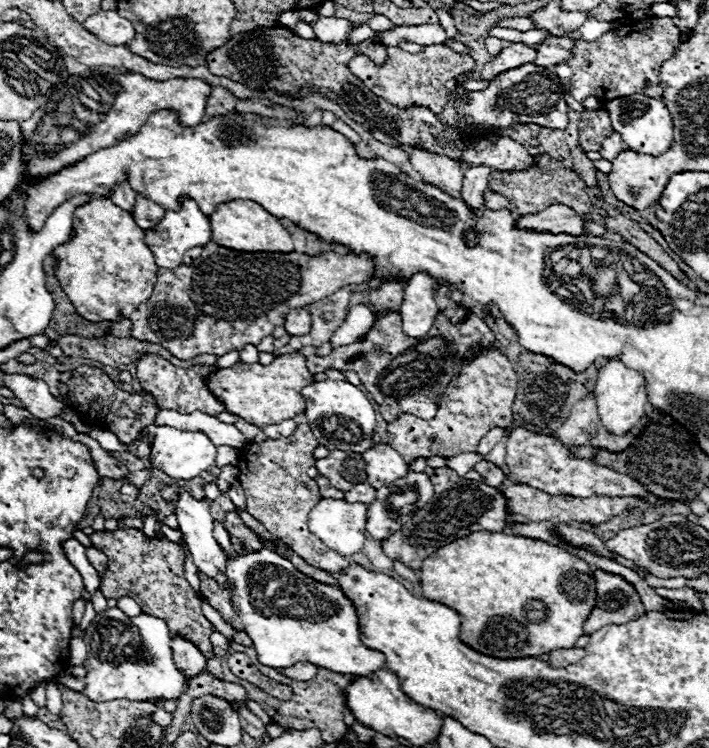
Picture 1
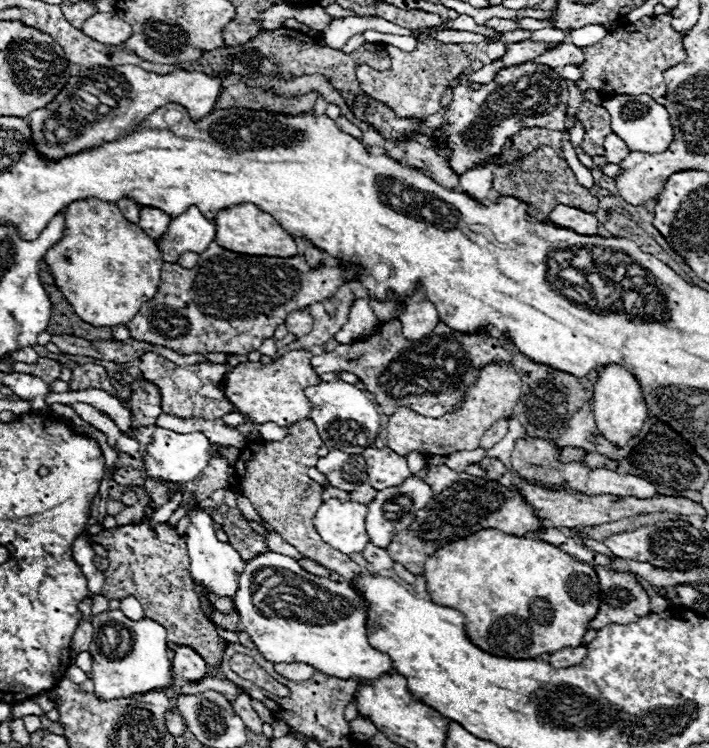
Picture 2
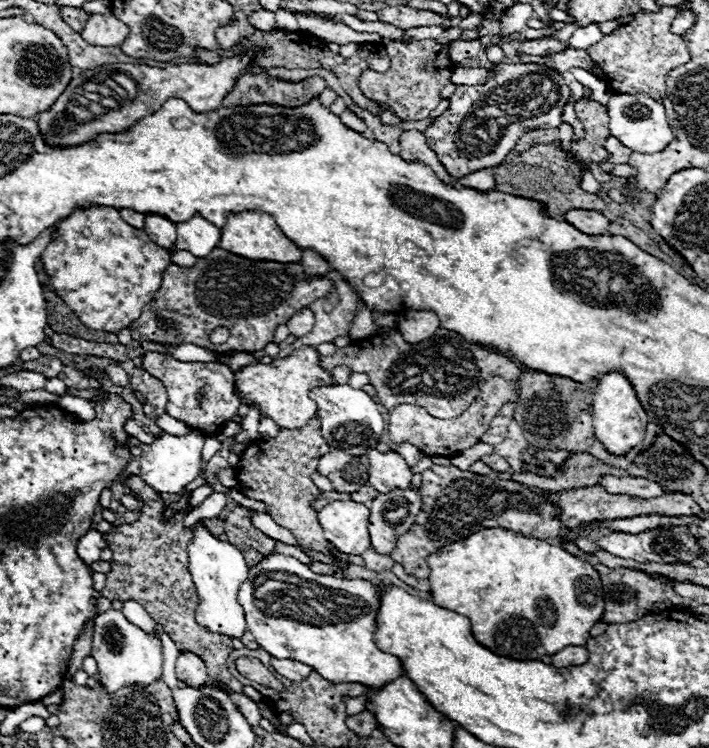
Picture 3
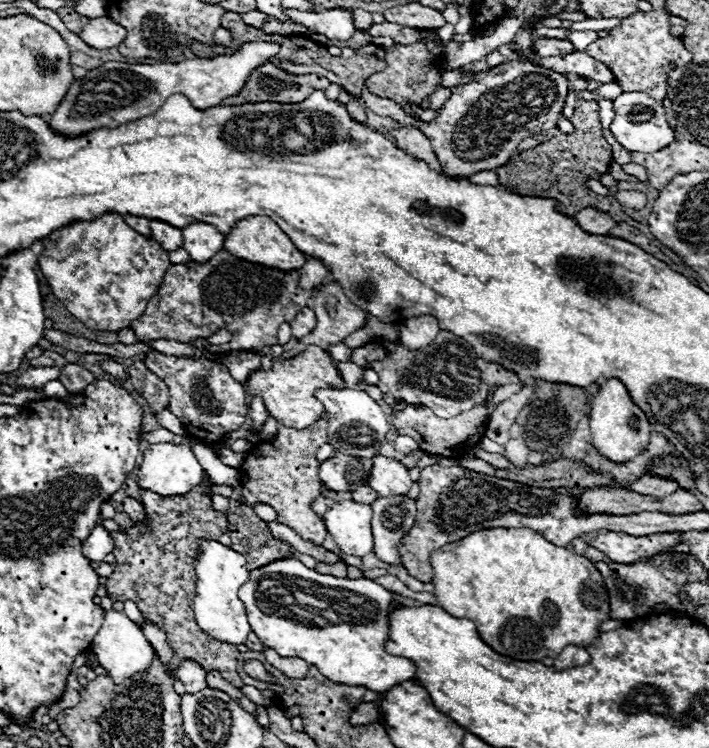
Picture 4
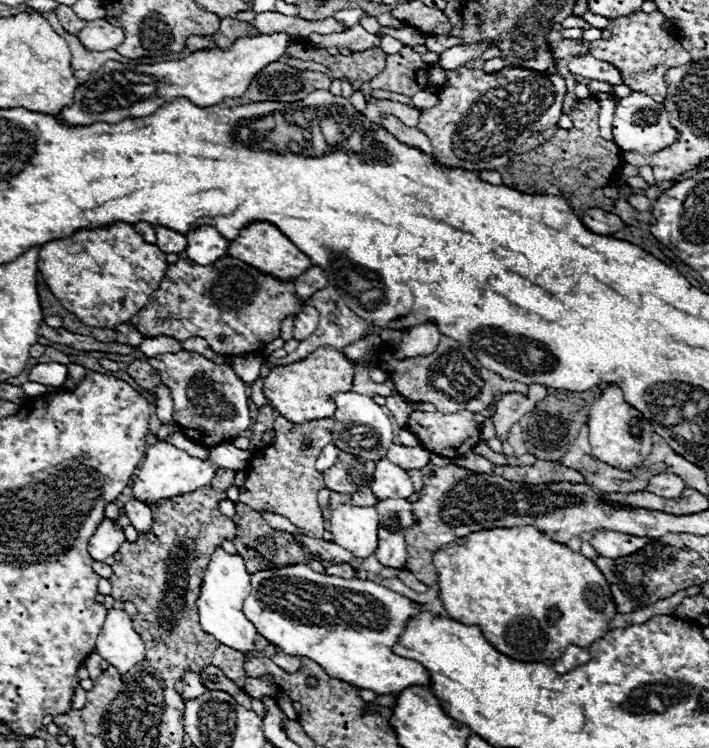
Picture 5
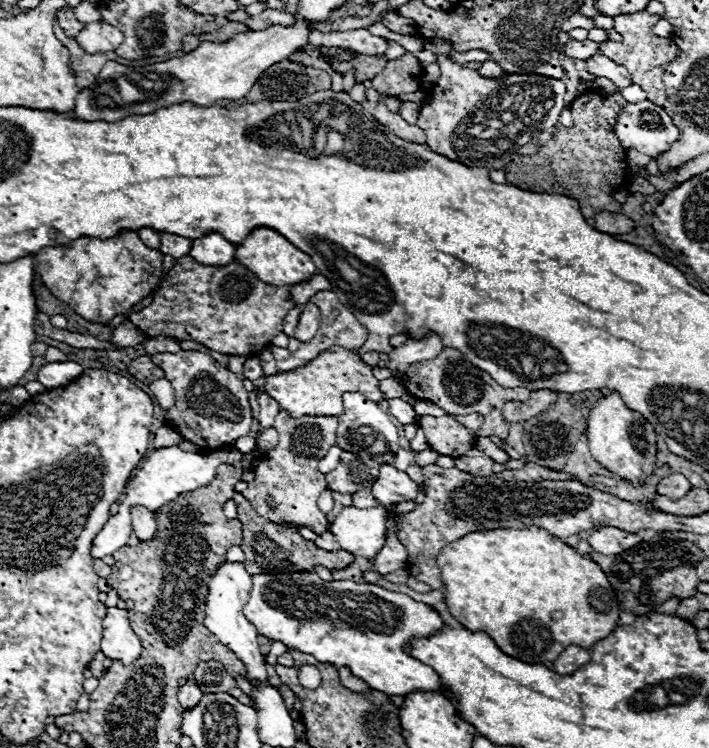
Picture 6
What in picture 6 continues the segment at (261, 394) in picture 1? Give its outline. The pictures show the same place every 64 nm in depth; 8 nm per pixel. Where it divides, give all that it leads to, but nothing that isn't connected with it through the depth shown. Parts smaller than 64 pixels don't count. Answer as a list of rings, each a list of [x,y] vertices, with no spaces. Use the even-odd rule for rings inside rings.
[[[342,346],[320,352],[310,364],[294,368],[294,372],[276,372],[266,378],[266,392],[272,396],[282,410],[290,416],[338,416],[342,408],[342,392],[364,392],[370,400],[380,402],[384,394],[378,390],[378,380],[372,376],[372,366],[364,364],[358,354]]]

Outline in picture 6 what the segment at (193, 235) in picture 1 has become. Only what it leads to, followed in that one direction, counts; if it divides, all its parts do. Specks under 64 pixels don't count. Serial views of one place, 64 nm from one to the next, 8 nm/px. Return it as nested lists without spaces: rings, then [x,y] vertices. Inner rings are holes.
[[[208,232],[204,238],[192,240],[190,256],[206,266],[216,266],[216,264],[230,264],[234,260],[234,244],[228,242],[226,238]]]

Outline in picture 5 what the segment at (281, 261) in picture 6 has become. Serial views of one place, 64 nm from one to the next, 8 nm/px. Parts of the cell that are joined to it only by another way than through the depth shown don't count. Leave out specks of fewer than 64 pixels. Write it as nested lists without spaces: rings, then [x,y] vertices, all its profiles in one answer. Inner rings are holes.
[[[252,222],[248,226],[244,226],[238,234],[238,238],[230,240],[230,256],[262,270],[262,272],[268,272],[268,274],[274,274],[278,276],[280,280],[290,280],[290,278],[296,278],[300,276],[306,268],[312,266],[310,258],[300,252],[274,224],[268,224],[268,222]]]

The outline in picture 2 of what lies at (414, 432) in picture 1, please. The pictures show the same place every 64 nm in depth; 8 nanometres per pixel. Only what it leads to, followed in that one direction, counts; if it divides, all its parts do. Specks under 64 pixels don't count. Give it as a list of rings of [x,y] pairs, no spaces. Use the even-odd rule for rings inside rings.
[[[488,364],[478,370],[476,384],[466,386],[462,404],[454,412],[446,412],[440,418],[426,418],[420,414],[414,414],[408,408],[398,408],[388,418],[388,436],[386,446],[394,448],[394,452],[408,456],[410,452],[418,452],[424,456],[448,456],[460,450],[476,450],[480,446],[480,438],[484,432],[496,424],[498,420],[512,418],[512,408],[518,402],[522,392],[522,382],[512,366],[508,364]]]

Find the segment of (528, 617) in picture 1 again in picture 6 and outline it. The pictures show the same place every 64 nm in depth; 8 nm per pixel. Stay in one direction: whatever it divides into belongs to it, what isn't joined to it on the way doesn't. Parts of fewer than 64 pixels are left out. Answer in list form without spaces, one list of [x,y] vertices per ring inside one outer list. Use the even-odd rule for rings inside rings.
[[[530,526],[530,528],[524,528],[524,530],[480,530],[480,532],[466,534],[464,538],[460,538],[460,540],[456,540],[456,542],[450,542],[446,548],[442,548],[442,552],[440,552],[438,558],[436,558],[436,564],[438,564],[440,574],[442,574],[444,600],[446,600],[446,604],[448,604],[448,612],[450,612],[462,626],[466,626],[468,630],[482,630],[482,632],[486,632],[486,634],[496,642],[496,646],[498,646],[504,654],[508,654],[508,656],[512,656],[512,658],[518,658],[520,662],[526,662],[526,664],[554,662],[554,660],[566,650],[566,646],[576,644],[576,646],[582,646],[582,648],[590,648],[592,644],[596,644],[598,640],[606,638],[606,636],[616,628],[618,614],[620,614],[620,606],[618,606],[614,588],[610,586],[610,582],[608,582],[608,578],[604,576],[604,572],[600,570],[600,566],[598,566],[596,562],[592,562],[590,558],[580,556],[574,548],[570,548],[570,546],[564,544],[562,540],[546,534],[542,528]]]

